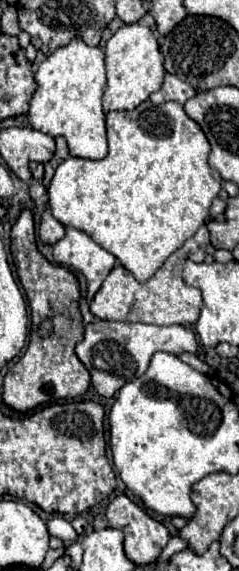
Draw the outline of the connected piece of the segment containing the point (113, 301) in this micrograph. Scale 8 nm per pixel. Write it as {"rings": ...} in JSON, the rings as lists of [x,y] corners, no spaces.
{"rings":[[[201,226],[177,252],[173,252],[165,264],[147,280],[137,282],[131,272],[127,272],[121,264],[117,264],[105,282],[101,284],[99,292],[95,294],[91,306],[91,312],[101,320],[119,320],[119,322],[149,322],[159,326],[169,324],[181,324],[181,326],[193,326],[199,318],[199,310],[203,306],[201,292],[193,286],[187,286],[181,278],[181,270],[187,258],[205,258],[205,248],[209,244],[209,230],[207,226]]]}

